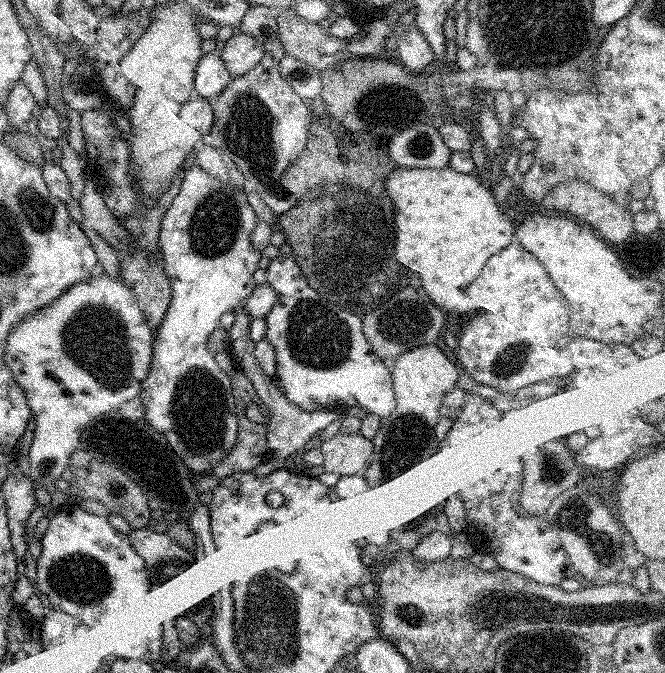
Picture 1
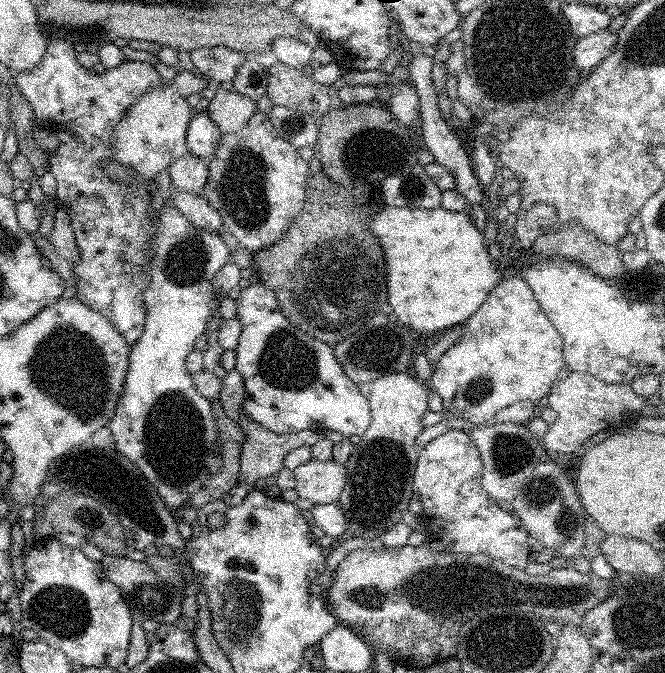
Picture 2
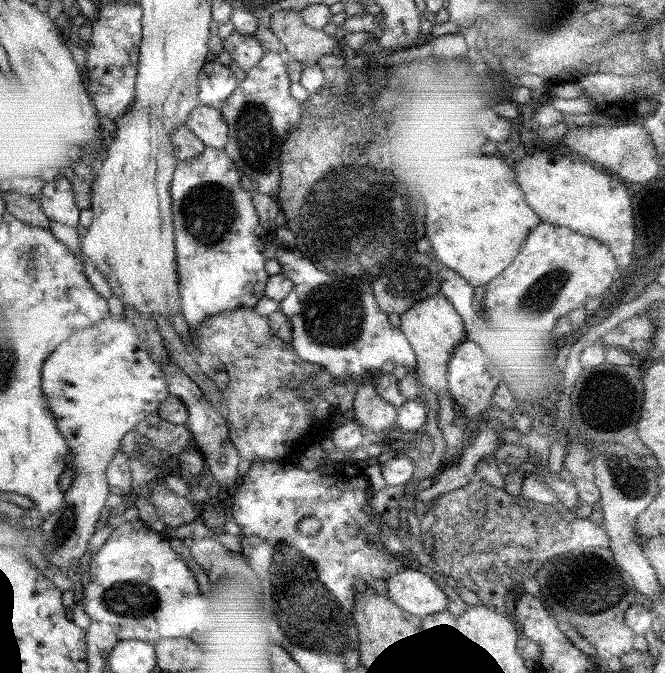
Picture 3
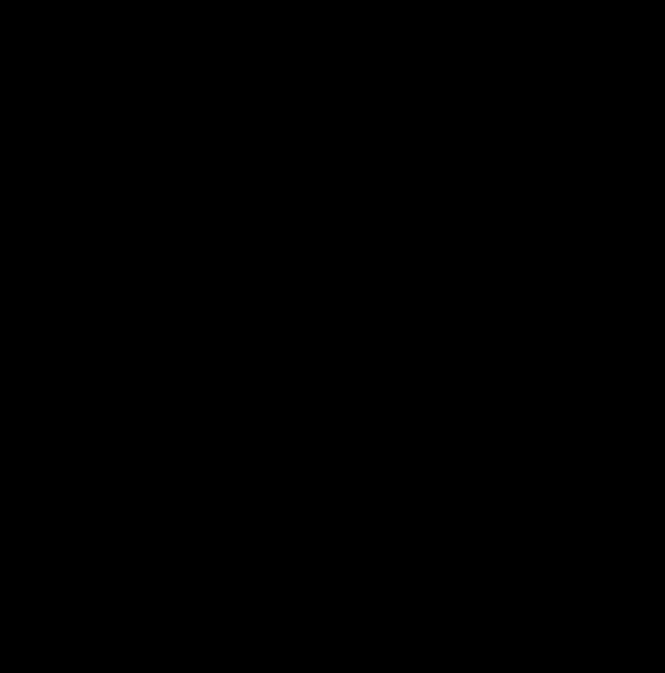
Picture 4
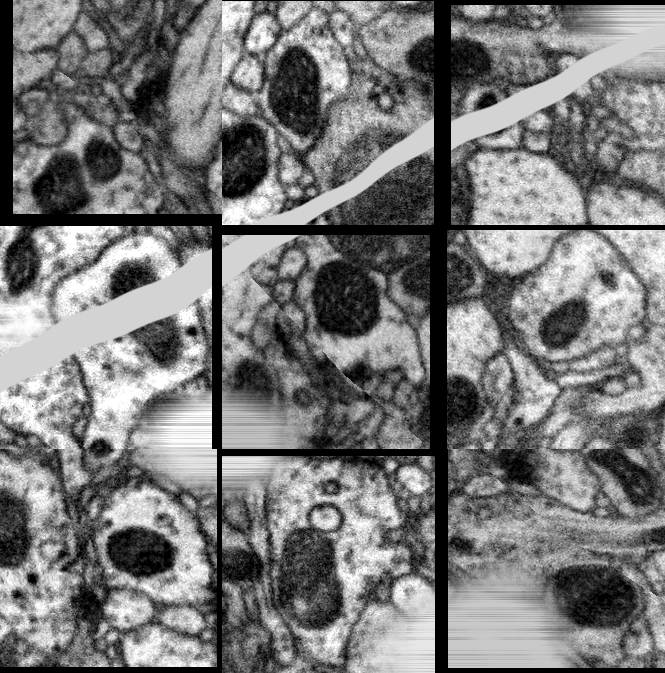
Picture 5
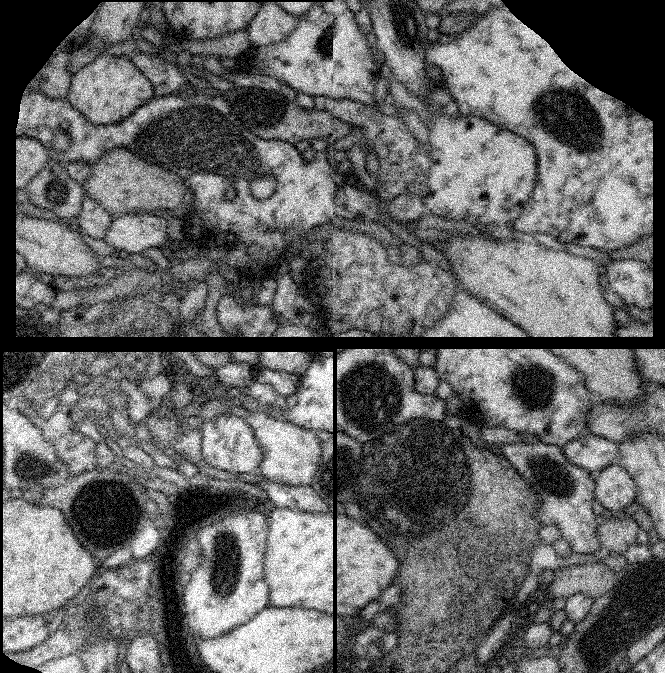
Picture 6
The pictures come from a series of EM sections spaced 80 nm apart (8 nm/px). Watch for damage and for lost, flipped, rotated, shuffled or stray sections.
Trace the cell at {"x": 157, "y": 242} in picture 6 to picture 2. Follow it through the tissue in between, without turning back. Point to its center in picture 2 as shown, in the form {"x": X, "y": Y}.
{"x": 341, "y": 651}

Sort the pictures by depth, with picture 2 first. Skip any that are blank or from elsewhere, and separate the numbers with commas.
2, 1, 5, 3, 6

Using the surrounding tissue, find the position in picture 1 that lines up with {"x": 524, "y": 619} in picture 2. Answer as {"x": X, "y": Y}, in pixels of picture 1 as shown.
{"x": 558, "y": 636}

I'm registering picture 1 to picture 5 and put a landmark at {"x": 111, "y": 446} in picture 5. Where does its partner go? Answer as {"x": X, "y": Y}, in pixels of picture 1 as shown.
{"x": 57, "y": 466}

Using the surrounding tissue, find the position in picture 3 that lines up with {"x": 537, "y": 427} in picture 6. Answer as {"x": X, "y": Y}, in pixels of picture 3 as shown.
{"x": 231, "y": 176}

